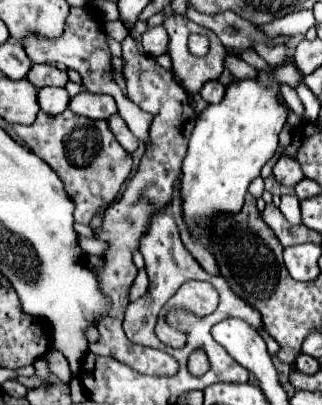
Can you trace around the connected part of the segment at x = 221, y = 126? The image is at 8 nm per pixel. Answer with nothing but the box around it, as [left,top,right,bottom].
[181,60,303,236]

